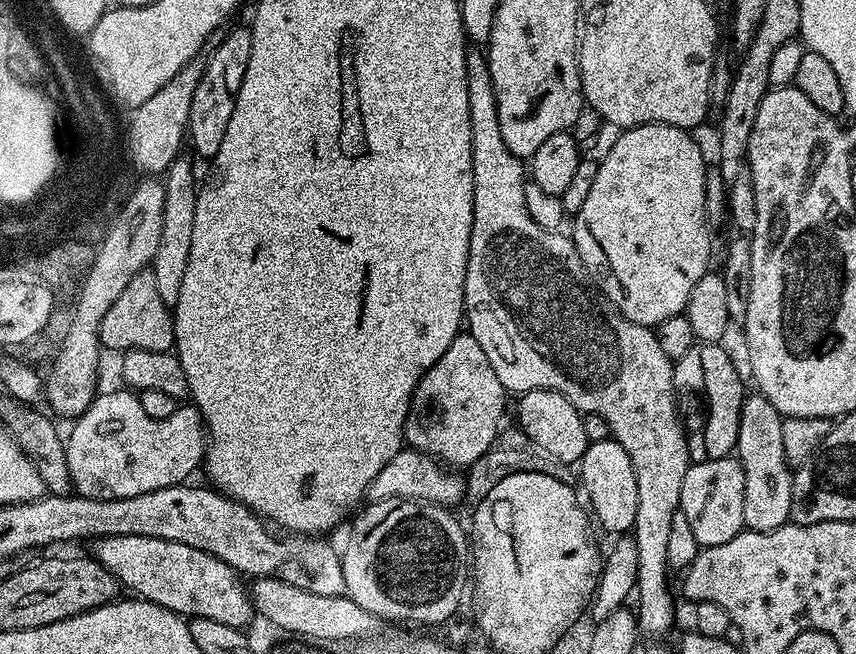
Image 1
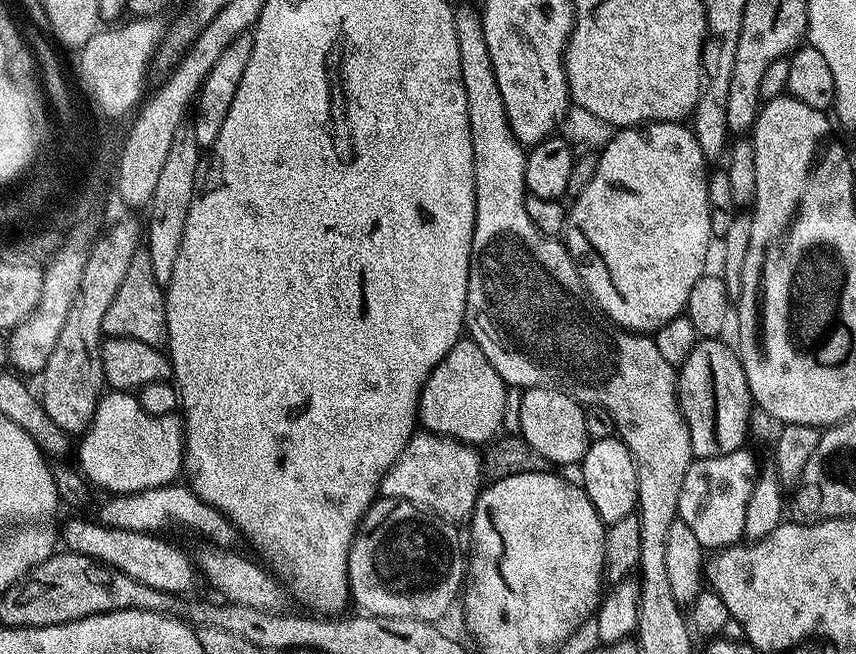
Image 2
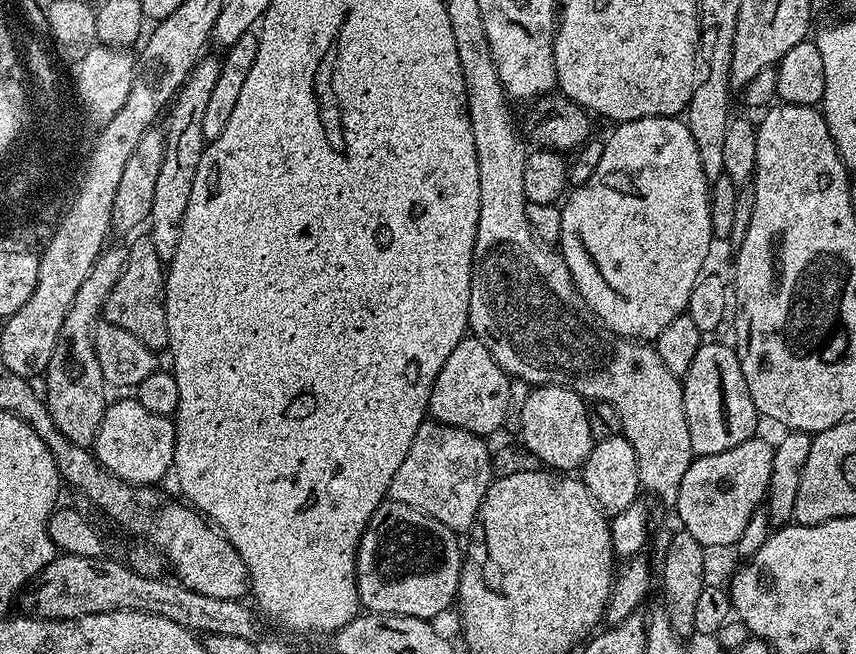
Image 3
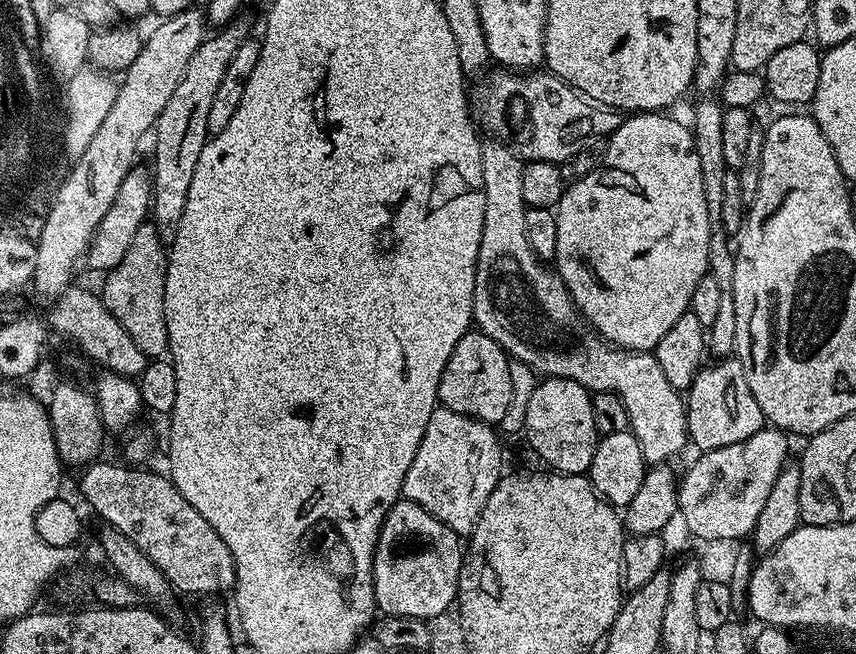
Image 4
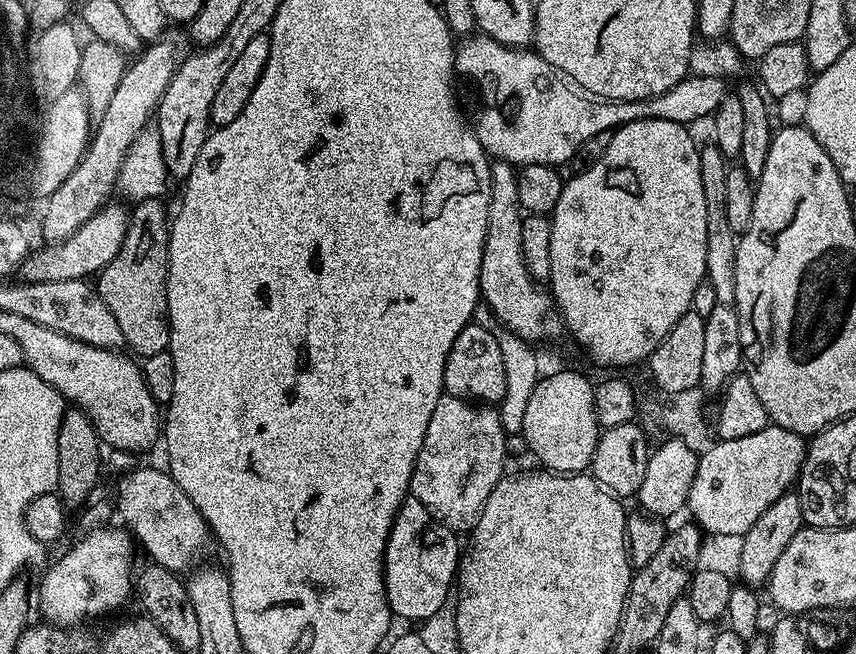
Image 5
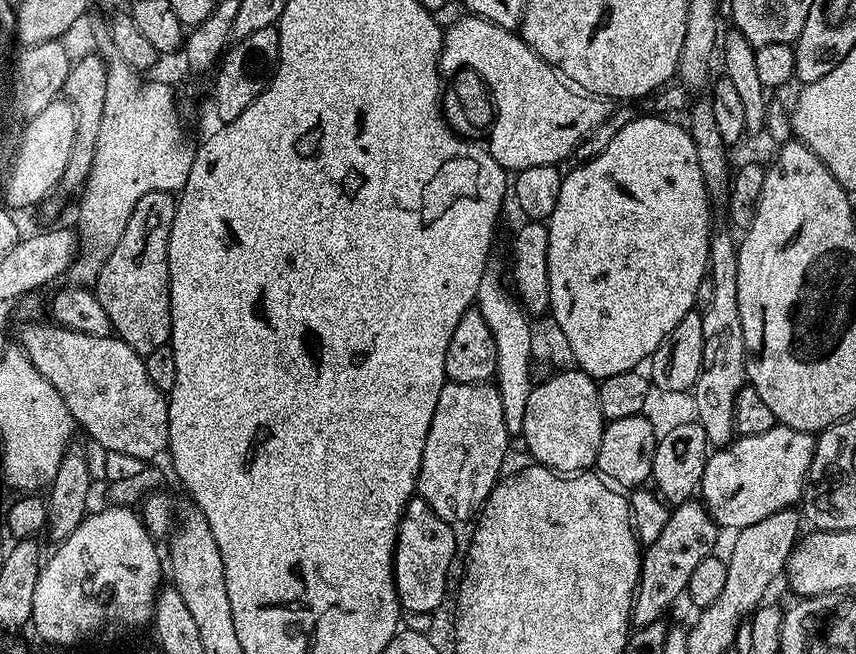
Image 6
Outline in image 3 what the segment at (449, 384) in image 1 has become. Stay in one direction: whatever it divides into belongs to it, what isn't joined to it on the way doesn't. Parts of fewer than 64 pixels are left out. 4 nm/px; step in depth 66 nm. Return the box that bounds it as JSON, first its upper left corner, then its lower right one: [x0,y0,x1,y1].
[428,335,511,437]

